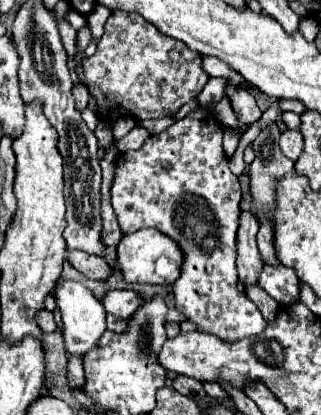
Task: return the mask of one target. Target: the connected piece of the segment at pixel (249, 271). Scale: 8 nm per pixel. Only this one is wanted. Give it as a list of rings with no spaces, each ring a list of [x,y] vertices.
[[[241,211],[239,229],[237,229],[237,273],[245,285],[257,281],[257,273],[263,269],[263,261],[257,249],[257,231],[259,221],[251,211]]]

